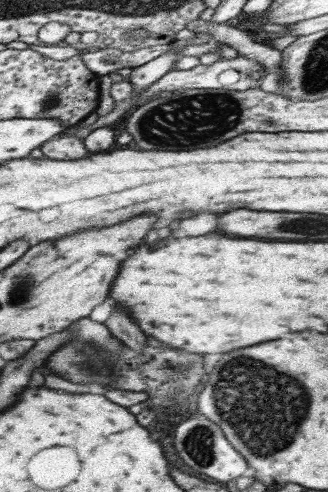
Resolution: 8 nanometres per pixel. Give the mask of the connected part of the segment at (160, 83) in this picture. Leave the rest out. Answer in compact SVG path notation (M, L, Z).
M236 56L229 60L217 59L215 62L208 64L196 65L188 70L172 69L166 72L153 83L145 92L141 92L141 100L149 101L158 96L160 92L172 92L177 90L191 90L191 89L207 89L209 90L235 90L235 92L243 92L243 90L249 90L249 88L257 88L260 86L262 78L265 76L262 66L254 60L247 60L242 56Z

